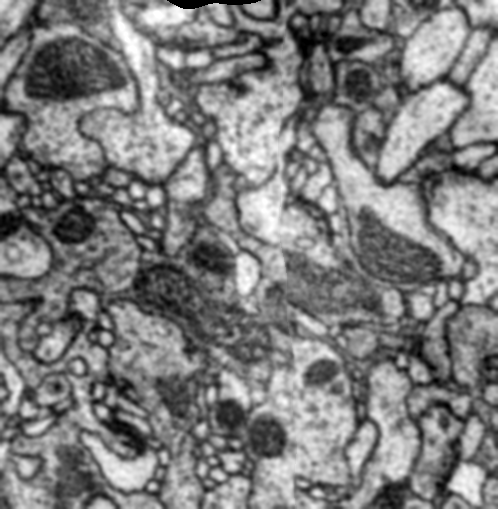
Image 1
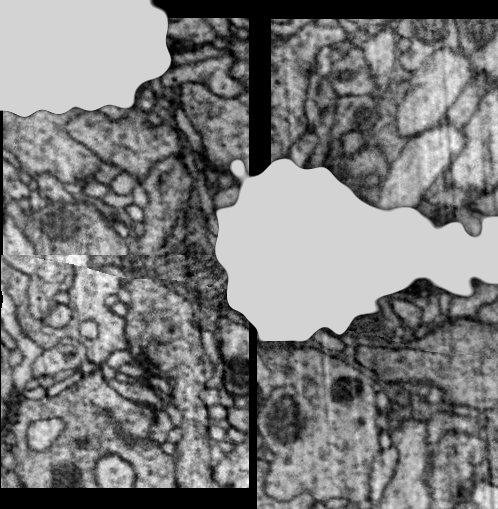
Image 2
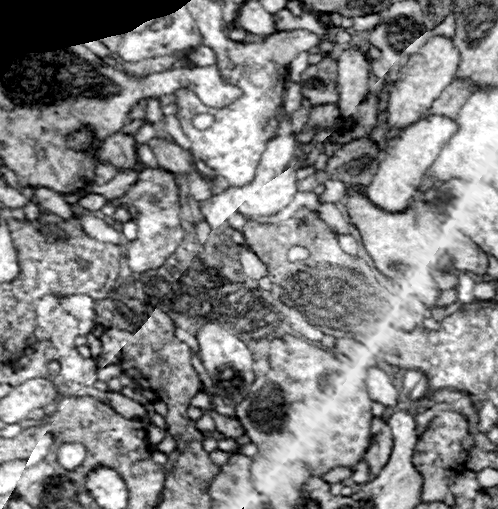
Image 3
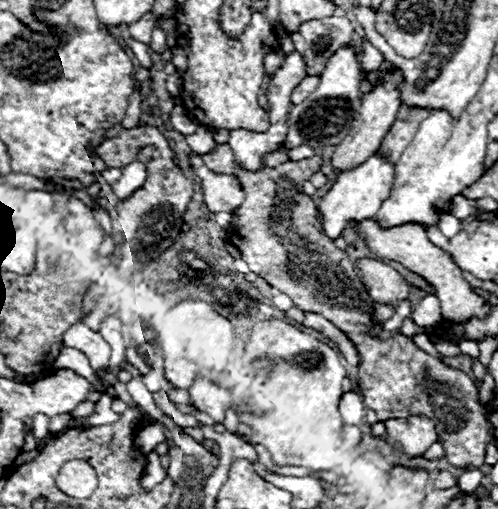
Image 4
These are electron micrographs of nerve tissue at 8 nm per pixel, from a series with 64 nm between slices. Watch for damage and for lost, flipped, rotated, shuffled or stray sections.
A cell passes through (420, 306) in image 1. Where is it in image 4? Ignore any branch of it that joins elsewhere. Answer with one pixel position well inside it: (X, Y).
(385, 286)

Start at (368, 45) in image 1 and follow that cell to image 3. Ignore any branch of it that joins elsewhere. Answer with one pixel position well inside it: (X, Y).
(318, 87)

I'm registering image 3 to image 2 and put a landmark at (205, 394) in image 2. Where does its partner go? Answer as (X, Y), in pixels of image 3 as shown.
(196, 408)

